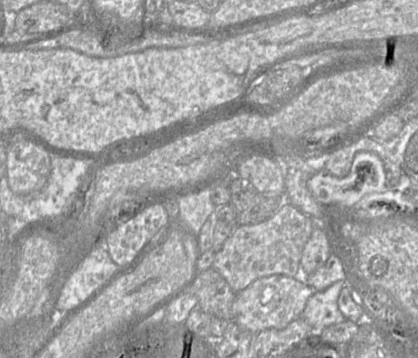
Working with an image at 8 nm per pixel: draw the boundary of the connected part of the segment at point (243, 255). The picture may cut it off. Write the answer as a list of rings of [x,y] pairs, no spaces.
[[[285,201],[267,220],[238,226],[215,254],[212,268],[227,281],[235,293],[247,288],[255,280],[271,275],[302,278],[300,260],[313,227],[314,222],[309,216]]]

